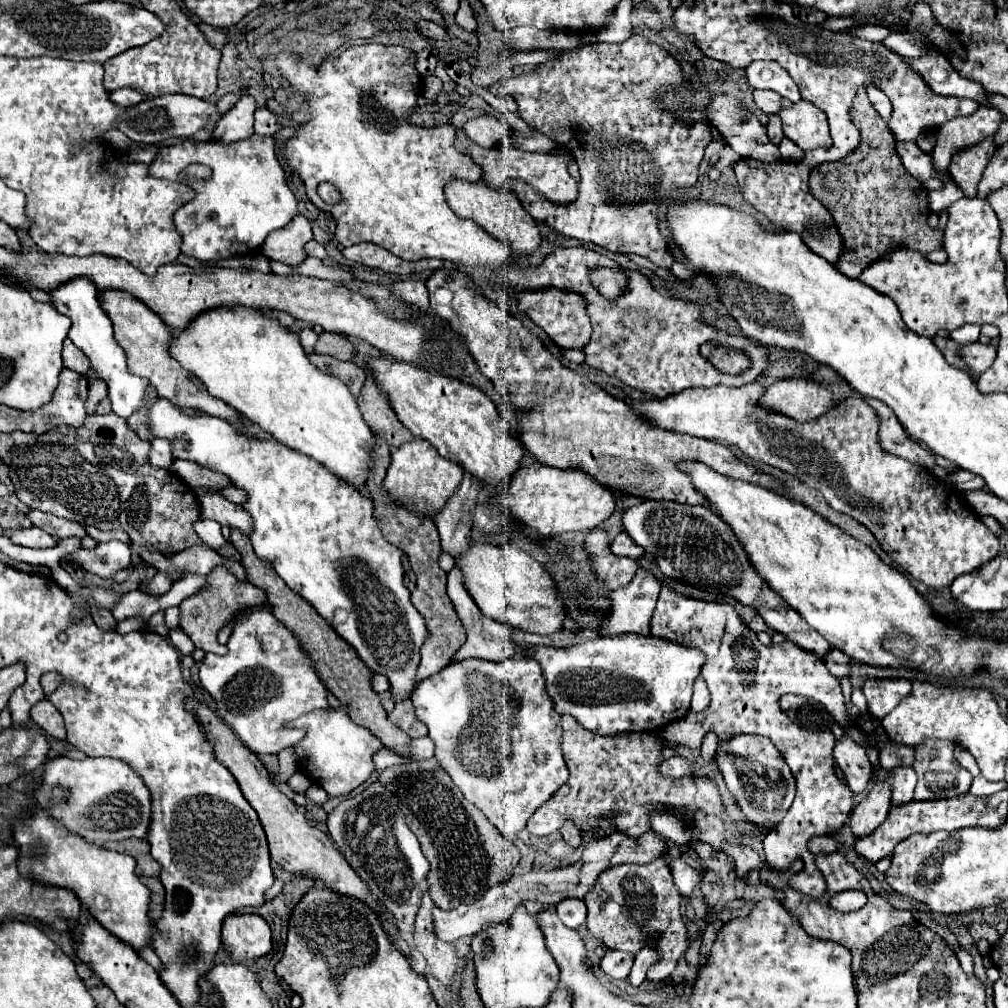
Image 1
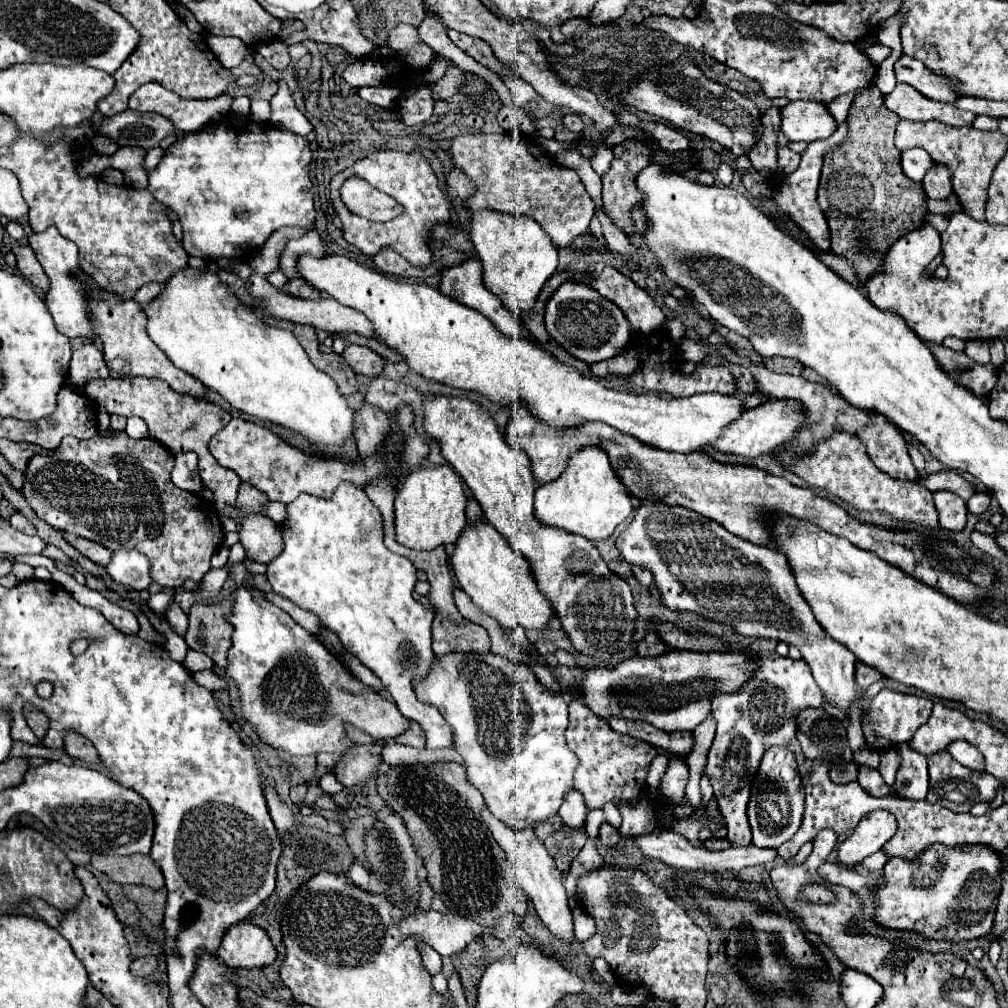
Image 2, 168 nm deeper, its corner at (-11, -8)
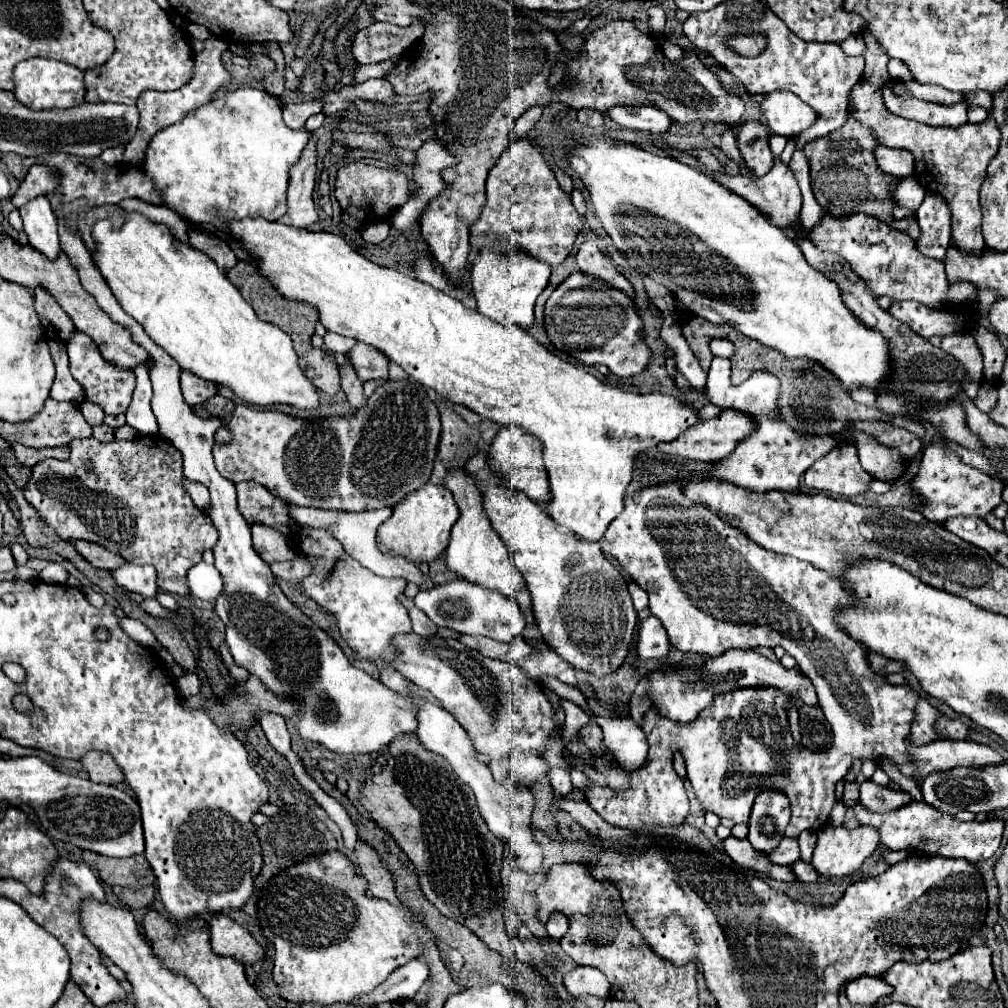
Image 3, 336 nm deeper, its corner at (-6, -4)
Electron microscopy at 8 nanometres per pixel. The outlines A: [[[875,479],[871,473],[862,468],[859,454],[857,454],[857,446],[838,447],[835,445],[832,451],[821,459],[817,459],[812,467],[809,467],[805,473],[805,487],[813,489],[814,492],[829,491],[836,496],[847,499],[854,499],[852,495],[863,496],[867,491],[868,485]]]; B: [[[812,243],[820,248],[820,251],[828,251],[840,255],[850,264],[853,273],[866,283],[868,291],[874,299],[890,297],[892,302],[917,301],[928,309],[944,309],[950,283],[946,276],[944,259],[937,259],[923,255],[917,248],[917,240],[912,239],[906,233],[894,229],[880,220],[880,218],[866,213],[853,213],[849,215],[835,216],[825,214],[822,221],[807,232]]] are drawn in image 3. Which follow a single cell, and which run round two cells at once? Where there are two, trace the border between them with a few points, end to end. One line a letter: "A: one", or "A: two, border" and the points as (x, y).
A: one
B: one

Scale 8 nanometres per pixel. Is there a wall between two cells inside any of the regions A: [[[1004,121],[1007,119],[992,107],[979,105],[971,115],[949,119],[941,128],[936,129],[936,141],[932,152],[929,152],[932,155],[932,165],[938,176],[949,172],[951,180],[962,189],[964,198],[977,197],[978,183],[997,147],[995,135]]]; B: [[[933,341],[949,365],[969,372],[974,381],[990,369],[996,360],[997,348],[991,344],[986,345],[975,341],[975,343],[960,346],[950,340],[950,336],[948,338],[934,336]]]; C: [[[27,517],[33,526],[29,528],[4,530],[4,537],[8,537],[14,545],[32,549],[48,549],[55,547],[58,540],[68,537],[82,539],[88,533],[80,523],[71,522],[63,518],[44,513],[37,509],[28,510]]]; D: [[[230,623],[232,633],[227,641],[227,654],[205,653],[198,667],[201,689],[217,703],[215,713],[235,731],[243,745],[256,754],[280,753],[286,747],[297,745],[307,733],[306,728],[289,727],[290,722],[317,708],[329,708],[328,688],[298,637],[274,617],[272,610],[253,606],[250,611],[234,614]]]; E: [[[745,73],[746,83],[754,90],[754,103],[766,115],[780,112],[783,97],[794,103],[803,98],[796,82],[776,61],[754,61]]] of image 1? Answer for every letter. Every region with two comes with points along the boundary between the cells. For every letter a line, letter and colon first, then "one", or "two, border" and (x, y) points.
A: two, border (994, 136), (962, 146), (950, 157), (948, 171)
B: two, border (961, 346), (957, 349), (957, 354), (962, 359), (962, 363), (967, 370)
C: two, border (33, 526), (35, 525), (45, 530), (57, 540)
D: one
E: two, border (754, 91), (757, 89), (769, 89), (777, 92), (782, 97)

